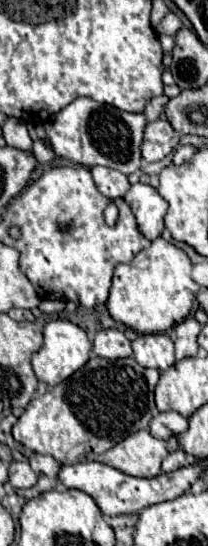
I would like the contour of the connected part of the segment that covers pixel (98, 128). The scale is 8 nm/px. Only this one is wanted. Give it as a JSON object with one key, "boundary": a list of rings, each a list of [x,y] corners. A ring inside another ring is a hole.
{"boundary":[[[77,98],[45,124],[53,152],[83,166],[107,166],[123,174],[133,174],[141,166],[141,142],[147,126],[145,114],[131,114],[91,98]]]}

